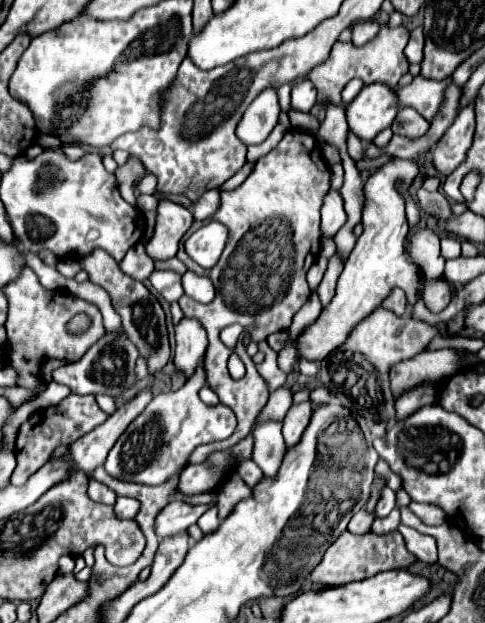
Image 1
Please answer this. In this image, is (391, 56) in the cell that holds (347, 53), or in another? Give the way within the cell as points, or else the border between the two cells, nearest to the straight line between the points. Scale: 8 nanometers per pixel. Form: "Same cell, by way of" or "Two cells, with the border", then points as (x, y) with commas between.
Same cell, by way of (369, 54)

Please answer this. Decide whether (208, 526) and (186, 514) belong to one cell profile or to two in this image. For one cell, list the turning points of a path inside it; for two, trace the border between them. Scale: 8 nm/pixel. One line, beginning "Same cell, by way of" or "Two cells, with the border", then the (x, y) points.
Two cells, with the border (197, 524), (199, 517), (204, 512), (206, 512), (206, 510), (210, 510), (210, 508), (217, 506)

